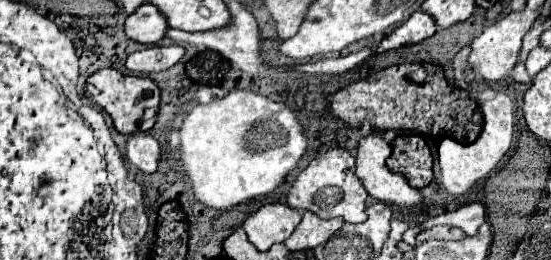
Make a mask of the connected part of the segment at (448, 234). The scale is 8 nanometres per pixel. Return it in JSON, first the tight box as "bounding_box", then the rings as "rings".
{"bounding_box":[416,224,466,242],"rings":[[[440,224],[440,226],[434,226],[430,230],[424,230],[420,232],[416,238],[418,242],[424,242],[424,240],[430,240],[430,238],[438,238],[438,240],[462,240],[466,234],[456,228],[456,226],[448,226],[448,224]]]}

